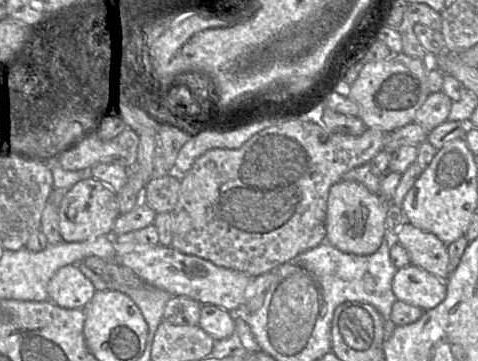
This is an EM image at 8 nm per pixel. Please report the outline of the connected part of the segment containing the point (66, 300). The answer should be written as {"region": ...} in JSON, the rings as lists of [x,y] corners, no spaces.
{"region":[[[77,264],[59,268],[47,285],[49,300],[64,308],[84,309],[96,291]]]}

